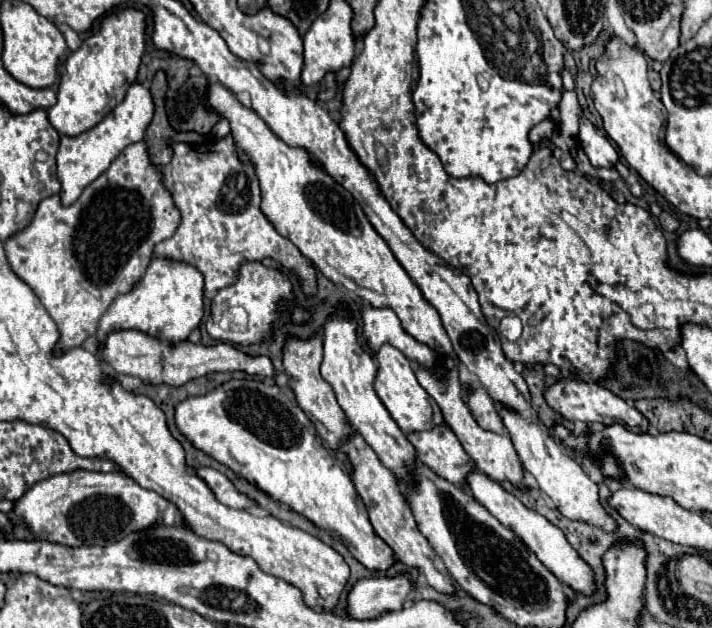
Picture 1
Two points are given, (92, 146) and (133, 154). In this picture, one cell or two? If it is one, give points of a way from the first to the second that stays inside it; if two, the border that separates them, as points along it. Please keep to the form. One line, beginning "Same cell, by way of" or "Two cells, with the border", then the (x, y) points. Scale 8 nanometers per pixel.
Two cells, with the border (59, 194), (62, 205), (69, 207), (80, 197), (82, 191), (92, 181), (95, 181), (108, 169), (110, 163), (128, 145), (144, 140)

